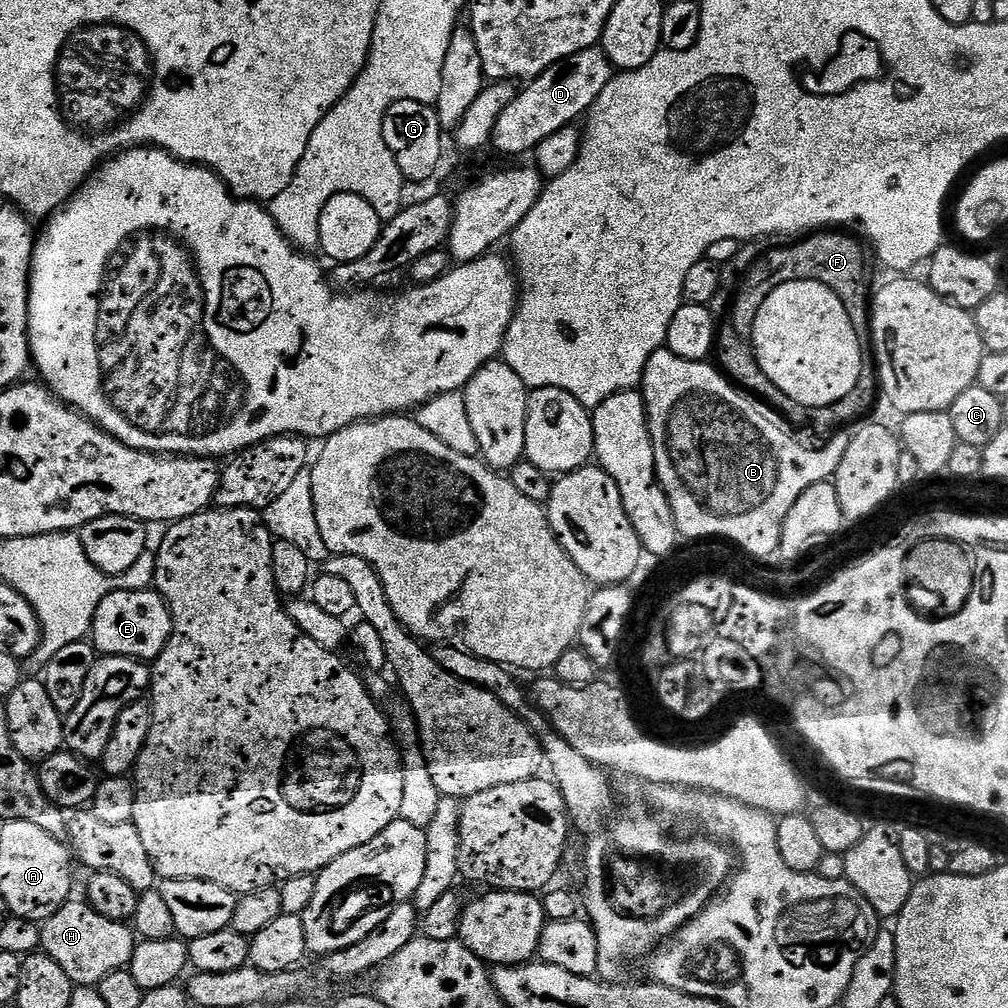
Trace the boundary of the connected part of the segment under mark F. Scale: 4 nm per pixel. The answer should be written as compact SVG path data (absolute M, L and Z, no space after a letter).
M820 230L815 234L805 235L797 244L789 248L776 248L768 252L748 273L736 292L736 301L732 304L730 324L741 333L747 333L758 318L758 310L762 310L762 302L778 290L778 286L786 286L786 282L818 282L834 294L838 294L838 302L846 306L846 314L850 314L850 322L861 342L872 339L872 317L870 315L870 288L868 292L868 260L864 257L864 248L844 230Z

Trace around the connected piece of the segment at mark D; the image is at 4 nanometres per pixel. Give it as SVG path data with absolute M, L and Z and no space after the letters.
M600 46L582 50L569 60L546 69L537 80L521 87L506 110L502 110L492 131L491 147L508 156L531 153L543 140L550 138L550 134L558 134L558 130L575 125L576 119L580 115L583 117L600 97L602 90L606 90L613 75L612 64Z

